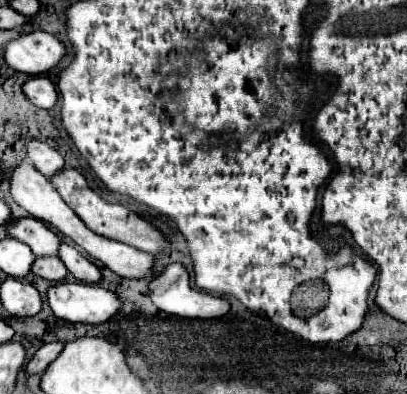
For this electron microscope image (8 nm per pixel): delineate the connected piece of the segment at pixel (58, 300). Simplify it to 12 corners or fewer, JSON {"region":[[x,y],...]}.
{"region":[[81,281],[49,289],[59,319],[105,323],[121,309],[117,293]]}

